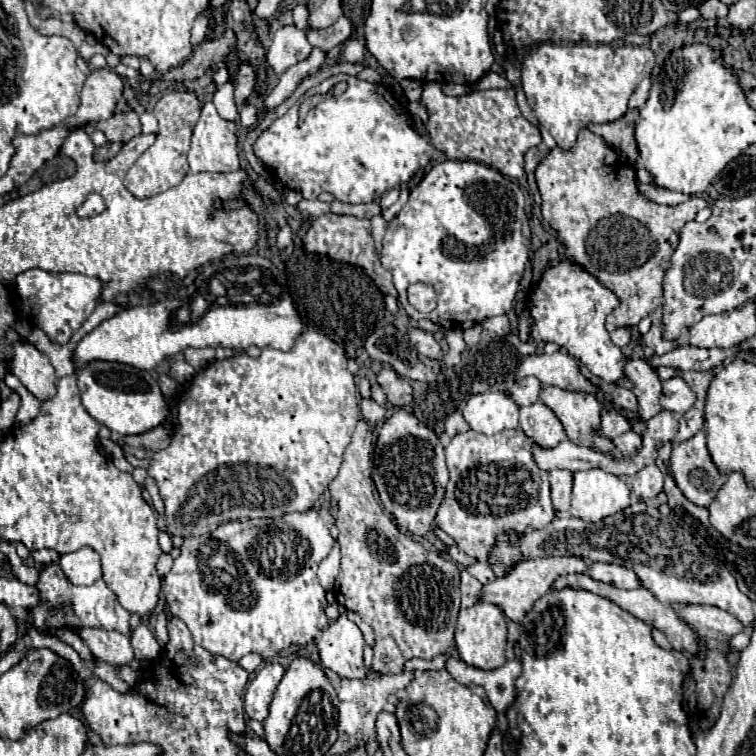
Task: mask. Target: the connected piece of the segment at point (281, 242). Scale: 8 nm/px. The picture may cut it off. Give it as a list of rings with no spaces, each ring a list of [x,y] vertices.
[[[289,225],[280,228],[276,238],[276,246],[278,247],[278,249],[283,250],[289,244],[291,244],[292,236],[292,230]]]

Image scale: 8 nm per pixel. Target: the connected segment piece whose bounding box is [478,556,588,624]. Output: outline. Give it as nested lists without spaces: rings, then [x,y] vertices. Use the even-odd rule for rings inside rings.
[[[562,556],[562,558],[540,558],[540,560],[524,560],[520,564],[516,564],[512,568],[512,572],[508,572],[502,578],[496,578],[494,582],[488,582],[482,592],[480,592],[480,602],[490,602],[496,604],[498,608],[502,608],[504,616],[510,618],[512,622],[520,624],[526,616],[526,612],[534,606],[534,602],[538,598],[542,598],[548,590],[550,584],[558,578],[558,576],[566,576],[572,572],[584,572],[588,566],[586,560],[576,558],[576,556]]]

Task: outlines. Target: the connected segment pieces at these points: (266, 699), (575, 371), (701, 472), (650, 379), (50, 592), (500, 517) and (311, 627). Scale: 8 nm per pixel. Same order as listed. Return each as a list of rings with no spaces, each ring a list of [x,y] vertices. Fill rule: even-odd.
[[[266,662],[254,678],[248,682],[244,696],[244,710],[250,718],[262,722],[268,716],[268,706],[278,682],[284,676],[284,668],[278,662]]]
[[[566,352],[554,354],[530,354],[522,358],[516,370],[516,380],[526,376],[538,378],[544,386],[558,386],[570,392],[596,392],[598,388],[580,374],[578,362]]]
[[[704,432],[686,442],[672,444],[670,472],[682,494],[696,506],[708,506],[714,492],[726,482],[726,476],[720,476],[712,464]]]
[[[628,360],[624,366],[626,378],[634,382],[634,394],[638,398],[638,414],[642,420],[650,420],[652,416],[660,414],[660,394],[662,382],[658,374],[644,362],[644,360]]]
[[[50,564],[40,570],[36,590],[40,592],[40,602],[28,610],[30,624],[42,632],[54,636],[58,628],[78,630],[78,628],[100,628],[100,630],[116,630],[120,634],[130,634],[130,614],[118,604],[118,598],[110,588],[106,588],[104,580],[96,580],[92,586],[74,586],[62,572],[58,564]]]
[[[474,430],[458,434],[452,438],[450,446],[446,448],[446,464],[450,470],[450,482],[446,488],[446,496],[438,508],[436,524],[448,536],[452,536],[462,552],[468,556],[486,562],[486,552],[494,546],[494,536],[502,530],[526,534],[532,530],[544,528],[554,518],[554,506],[550,502],[550,488],[544,488],[544,498],[540,492],[540,468],[536,466],[532,452],[532,442],[522,430],[502,430],[498,434],[486,436]]]
[[[326,508],[310,510],[304,514],[286,514],[278,520],[246,520],[220,524],[212,534],[184,538],[180,556],[174,560],[170,574],[162,582],[166,602],[172,616],[180,618],[194,642],[206,648],[210,654],[220,654],[228,660],[240,660],[244,654],[258,652],[264,660],[270,660],[278,650],[316,640],[316,636],[328,625],[324,614],[326,598],[324,588],[318,582],[318,564],[332,550],[332,514]],[[222,594],[222,600],[216,596]]]

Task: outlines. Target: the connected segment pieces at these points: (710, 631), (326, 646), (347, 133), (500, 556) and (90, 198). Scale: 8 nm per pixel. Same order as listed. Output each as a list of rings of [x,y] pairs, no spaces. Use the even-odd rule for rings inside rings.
[[[676,606],[676,612],[700,636],[716,642],[728,642],[736,634],[744,632],[744,624],[738,618],[714,606]]]
[[[342,612],[336,622],[322,632],[316,642],[322,666],[334,670],[340,678],[364,678],[366,666],[362,658],[364,638],[360,628]]]
[[[344,76],[346,92],[334,98],[324,98],[306,114],[300,114],[300,106],[312,98],[312,90],[308,90],[284,116],[276,118],[254,142],[254,154],[262,160],[272,174],[288,188],[302,192],[304,198],[316,200],[322,192],[330,192],[340,202],[348,204],[366,204],[374,202],[376,196],[382,196],[386,190],[408,184],[408,180],[416,174],[416,170],[426,168],[432,156],[432,146],[420,134],[416,134],[400,108],[400,104],[392,98],[392,94],[380,86],[370,84],[352,76]]]
[[[506,536],[506,540],[500,542],[500,544],[496,546],[496,550],[490,552],[490,554],[492,554],[490,568],[494,570],[496,576],[506,574],[508,568],[518,562],[518,558],[522,560],[522,550],[520,550],[520,546],[516,546],[516,540],[514,540],[514,538],[510,540],[508,536]]]
[[[88,194],[86,200],[76,208],[76,214],[80,218],[92,218],[96,214],[102,214],[104,210],[106,210],[106,206],[104,206],[102,196],[100,194]]]

